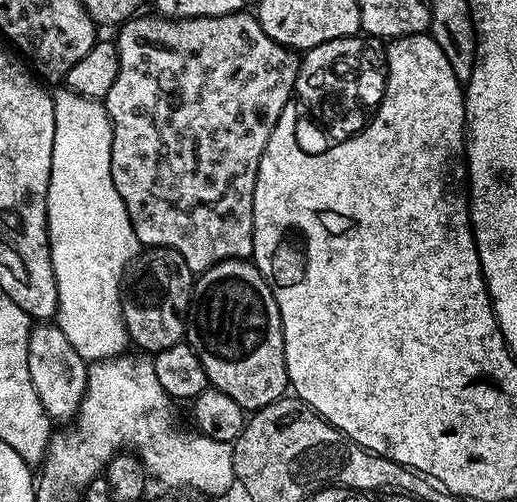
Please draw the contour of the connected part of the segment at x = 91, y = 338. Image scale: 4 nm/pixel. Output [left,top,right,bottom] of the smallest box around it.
[46,88,140,364]

